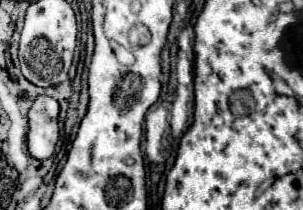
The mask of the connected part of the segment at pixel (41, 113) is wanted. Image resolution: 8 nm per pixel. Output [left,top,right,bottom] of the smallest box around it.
[28,95,60,159]

